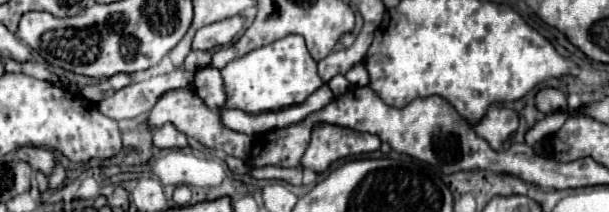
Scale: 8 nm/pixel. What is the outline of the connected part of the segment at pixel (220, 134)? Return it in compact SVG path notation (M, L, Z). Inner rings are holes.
M171 89L167 93L163 93L155 107L149 111L149 117L147 117L147 125L151 129L155 127L161 127L165 123L173 123L181 133L189 135L189 137L195 137L197 141L201 141L203 145L211 147L211 149L223 149L223 153L227 155L233 155L233 157L239 157L239 159L247 159L251 149L253 149L253 137L251 135L245 135L245 133L237 133L237 131L231 131L231 129L225 129L221 125L221 119L217 117L217 111L209 109L199 97L197 93L193 93L193 89Z

